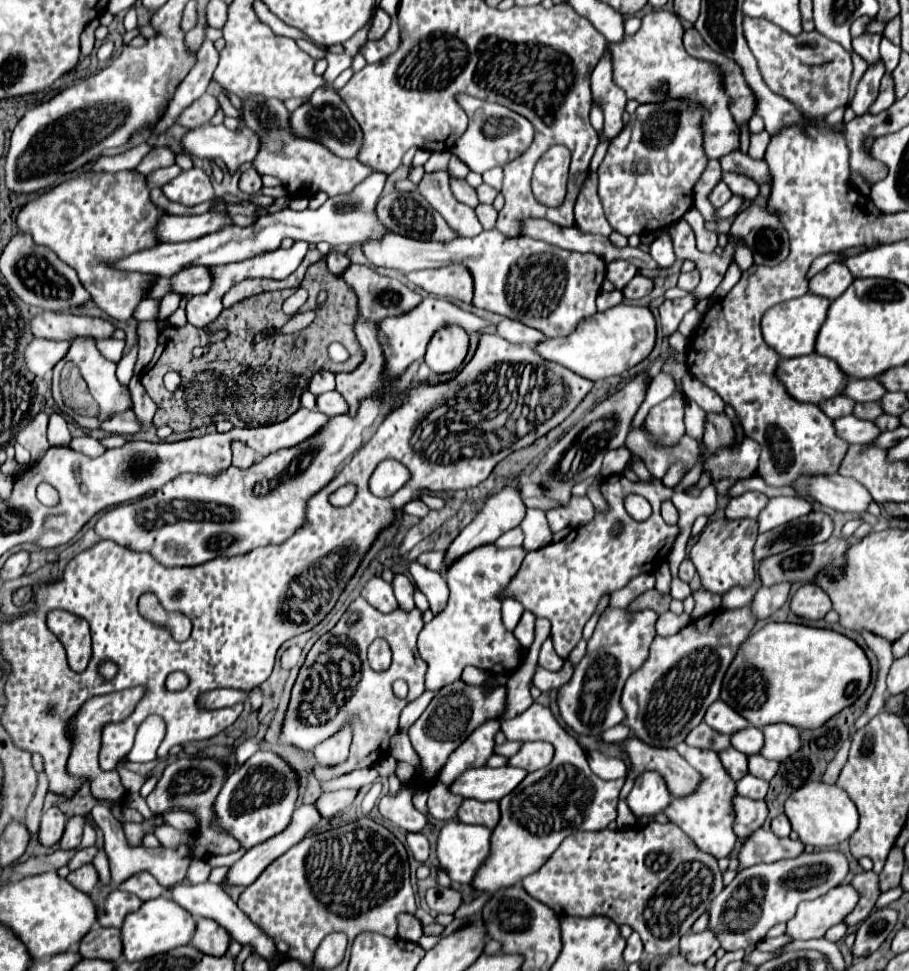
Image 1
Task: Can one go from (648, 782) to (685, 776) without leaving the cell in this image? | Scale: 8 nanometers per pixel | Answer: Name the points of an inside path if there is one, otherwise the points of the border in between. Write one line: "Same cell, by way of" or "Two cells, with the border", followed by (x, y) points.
Two cells, with the border (626, 800), (635, 786), (636, 778), (639, 778), (640, 774), (646, 772), (659, 773), (665, 780), (667, 789), (672, 797)

